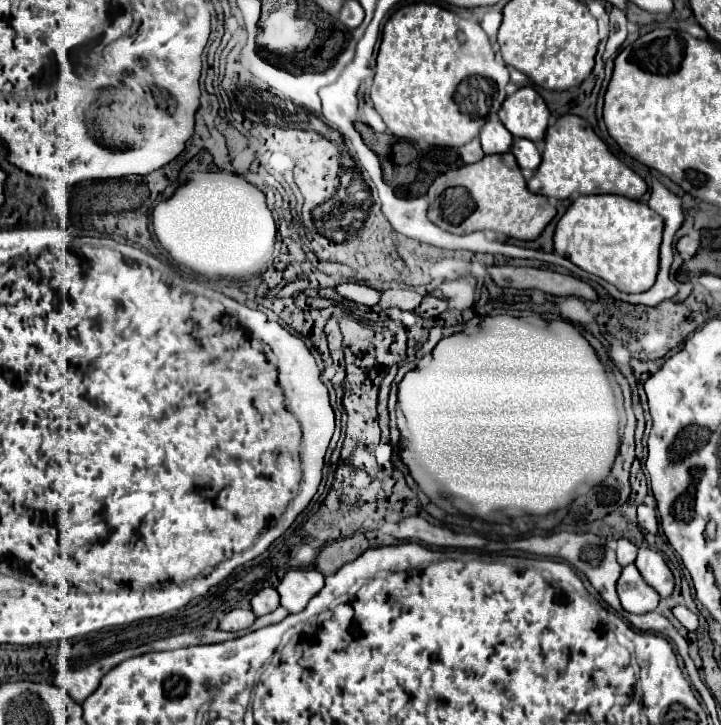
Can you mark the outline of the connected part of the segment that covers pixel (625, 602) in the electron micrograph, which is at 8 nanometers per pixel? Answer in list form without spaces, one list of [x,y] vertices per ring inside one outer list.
[[[629,564],[623,568],[617,582],[617,594],[619,594],[621,606],[631,614],[653,612],[657,610],[657,604],[659,604],[657,590],[645,584],[635,564]]]

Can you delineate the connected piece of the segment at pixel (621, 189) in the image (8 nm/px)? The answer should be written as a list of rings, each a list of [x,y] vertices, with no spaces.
[[[565,114],[547,128],[541,164],[527,182],[527,188],[533,194],[543,194],[547,198],[553,196],[559,200],[581,194],[619,194],[639,200],[647,192],[645,180],[627,168],[619,158],[615,158],[607,150],[605,142],[593,132],[593,128],[575,114]]]

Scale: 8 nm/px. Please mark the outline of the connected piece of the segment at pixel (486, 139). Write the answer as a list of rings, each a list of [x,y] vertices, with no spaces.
[[[489,120],[479,132],[479,140],[485,154],[509,152],[513,144],[513,136],[509,134],[509,130],[505,130],[505,126],[499,120]]]

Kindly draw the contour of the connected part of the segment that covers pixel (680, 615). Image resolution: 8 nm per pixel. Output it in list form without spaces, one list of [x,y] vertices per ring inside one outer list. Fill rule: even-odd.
[[[679,604],[673,608],[673,616],[687,628],[687,630],[695,630],[697,628],[697,614],[693,614],[687,606]]]

